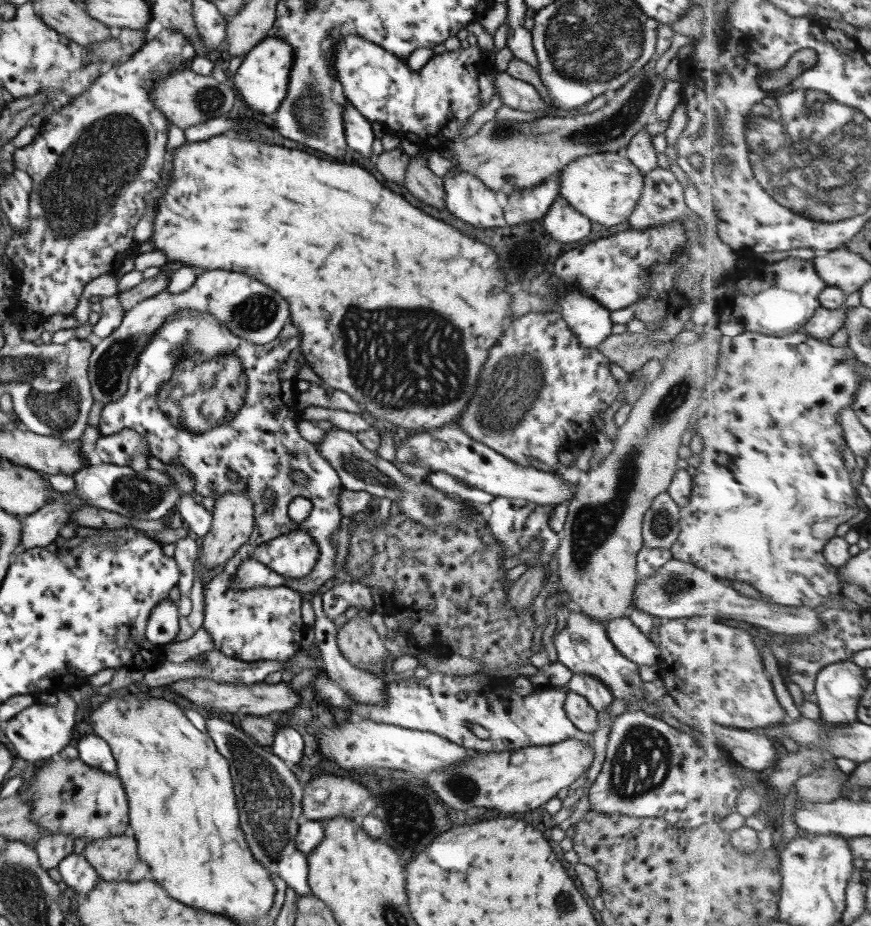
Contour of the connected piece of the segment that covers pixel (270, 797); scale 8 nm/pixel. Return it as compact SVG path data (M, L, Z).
M208 711L204 718L206 733L211 737L217 752L227 759L233 781L233 794L239 816L240 830L253 857L270 873L280 877L298 896L309 896L311 889L306 882L307 858L295 848L297 819L301 815L303 788L291 773L290 766L269 749L258 745L240 728L231 724L221 714Z

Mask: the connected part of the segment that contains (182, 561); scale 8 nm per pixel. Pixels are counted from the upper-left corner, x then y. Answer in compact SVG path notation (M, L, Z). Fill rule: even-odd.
M189 533L175 541L173 546L172 557L179 572L176 586L181 594L189 596L189 589L198 568L199 541Z

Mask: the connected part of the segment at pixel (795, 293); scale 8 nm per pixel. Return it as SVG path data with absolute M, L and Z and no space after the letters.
M792 256L751 270L735 287L725 287L722 276L719 280L721 284L717 286L714 282L713 287L713 293L723 305L717 327L729 337L745 332L783 337L804 330L820 307L821 291L828 287L817 272L814 258L804 260Z

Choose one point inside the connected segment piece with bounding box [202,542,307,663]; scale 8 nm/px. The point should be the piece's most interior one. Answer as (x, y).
(260, 623)

